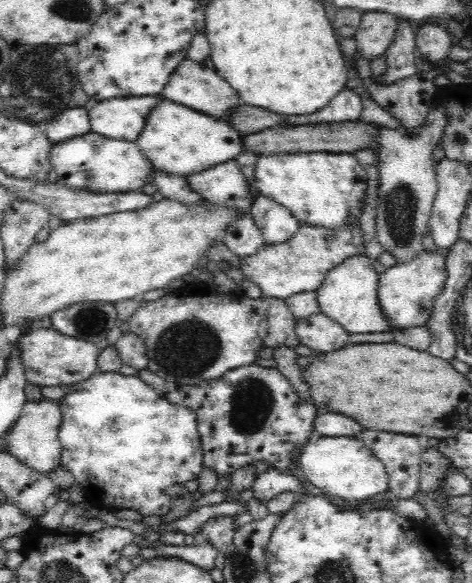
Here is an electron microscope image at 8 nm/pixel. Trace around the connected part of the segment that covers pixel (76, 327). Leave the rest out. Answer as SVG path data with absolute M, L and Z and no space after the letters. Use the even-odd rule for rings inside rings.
M81 302L49 315L51 327L65 336L96 344L107 339L108 332L119 326L113 304Z

